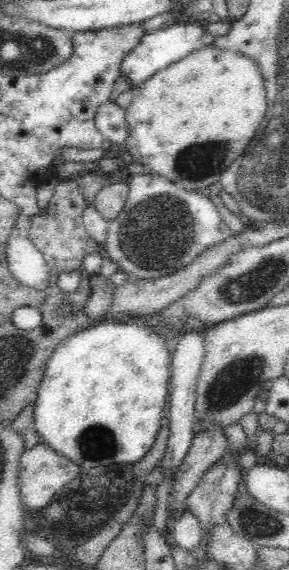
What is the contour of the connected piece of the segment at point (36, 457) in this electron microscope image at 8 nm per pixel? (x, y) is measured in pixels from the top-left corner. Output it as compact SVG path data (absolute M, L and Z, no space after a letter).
M40 443L32 448L27 448L20 458L18 495L28 510L36 510L52 502L62 492L66 484L78 479L82 469L72 460L56 453L46 443Z

